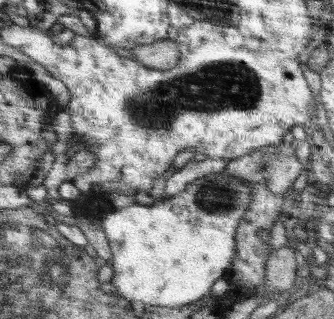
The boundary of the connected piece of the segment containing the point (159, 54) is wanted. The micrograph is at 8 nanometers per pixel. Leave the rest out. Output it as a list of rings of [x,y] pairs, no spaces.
[[[169,39],[153,45],[139,46],[132,51],[133,60],[159,70],[173,69],[179,57],[177,44]]]

